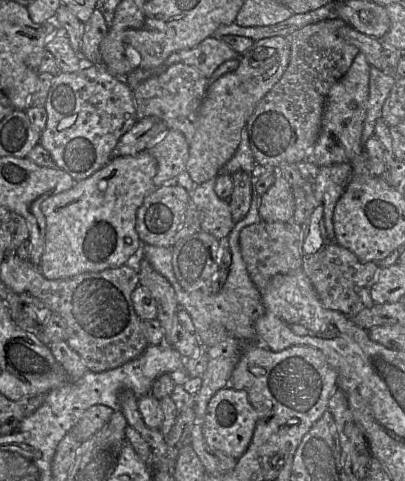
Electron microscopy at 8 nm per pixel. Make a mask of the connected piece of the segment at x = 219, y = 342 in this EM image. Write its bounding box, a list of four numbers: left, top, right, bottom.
[141,192,264,422]

